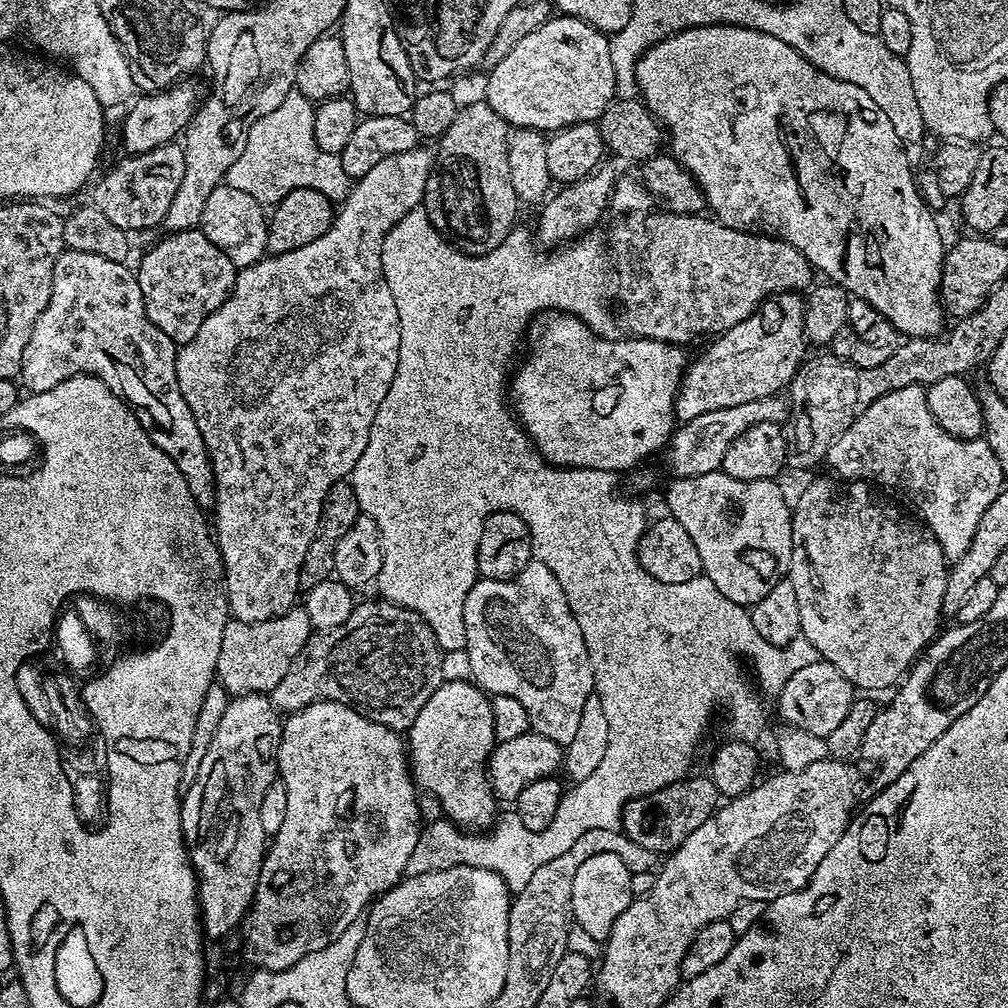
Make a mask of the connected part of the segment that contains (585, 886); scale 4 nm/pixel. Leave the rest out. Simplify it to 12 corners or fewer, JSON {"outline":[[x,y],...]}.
{"outline":[[618,854],[586,858],[572,879],[572,918],[607,941],[633,902]]}

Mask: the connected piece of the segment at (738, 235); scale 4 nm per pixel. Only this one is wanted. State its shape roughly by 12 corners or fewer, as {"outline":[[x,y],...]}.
{"outline":[[708,214],[612,228],[633,337],[688,346],[814,269]]}

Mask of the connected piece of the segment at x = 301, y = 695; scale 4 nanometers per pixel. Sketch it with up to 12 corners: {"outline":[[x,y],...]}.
{"outline":[[385,598],[316,632],[270,699],[411,728],[442,653]]}

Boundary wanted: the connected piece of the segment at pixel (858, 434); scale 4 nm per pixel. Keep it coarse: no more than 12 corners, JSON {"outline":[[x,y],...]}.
{"outline":[[923,384],[882,394],[833,442],[845,481],[905,492],[950,562],[1006,488]]}

